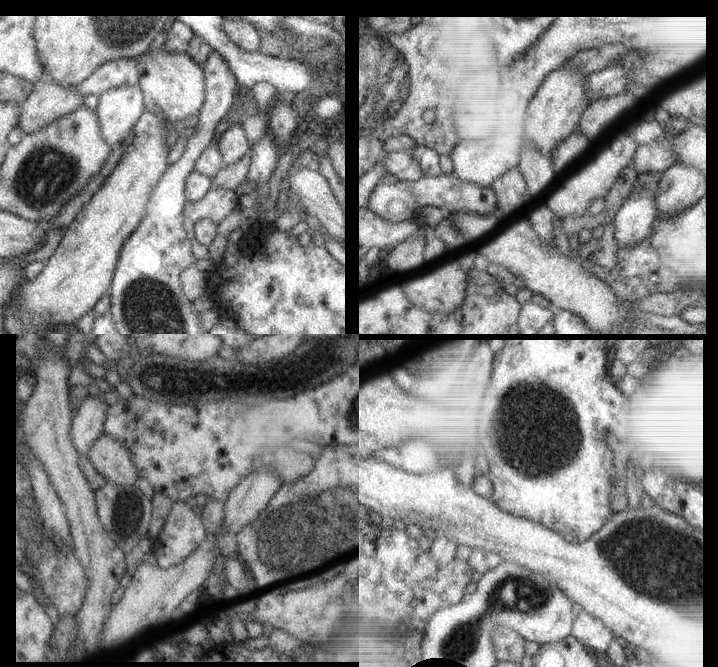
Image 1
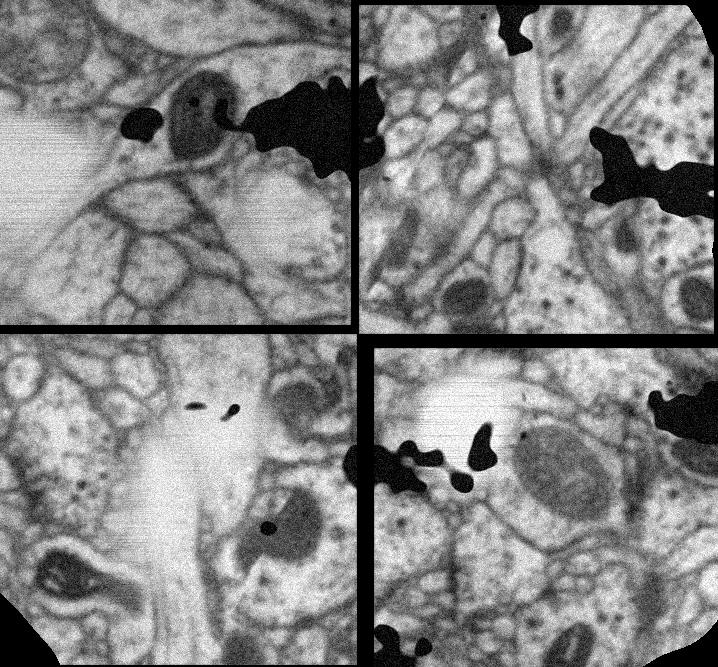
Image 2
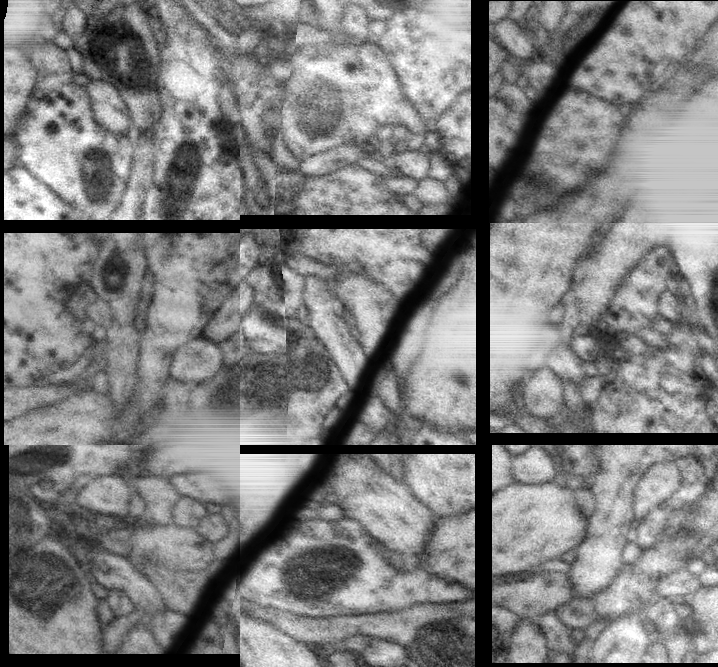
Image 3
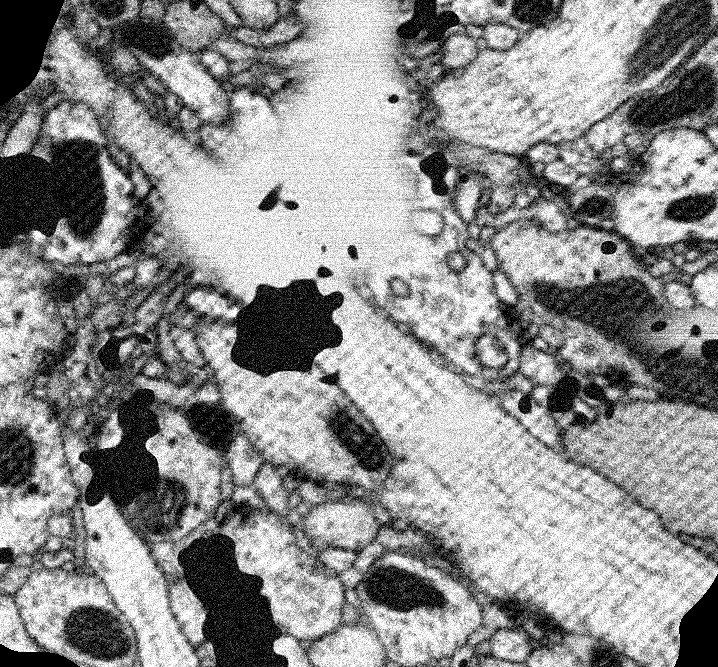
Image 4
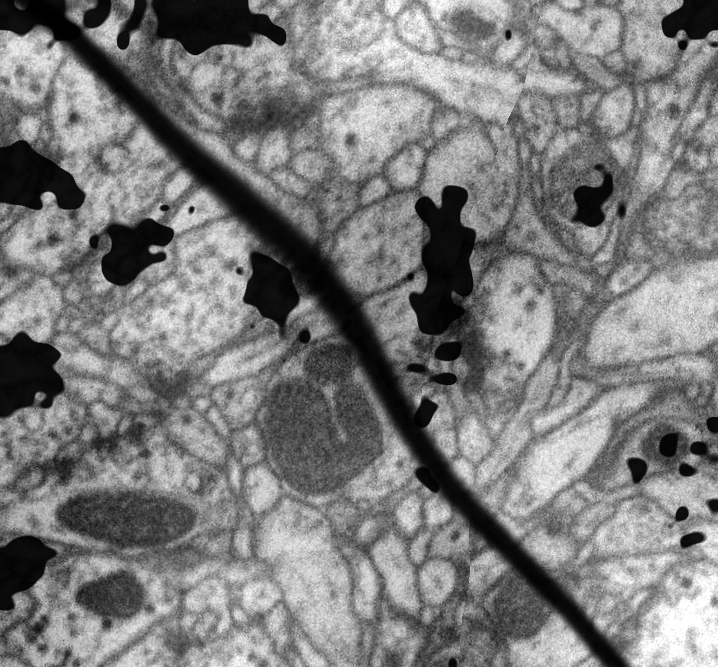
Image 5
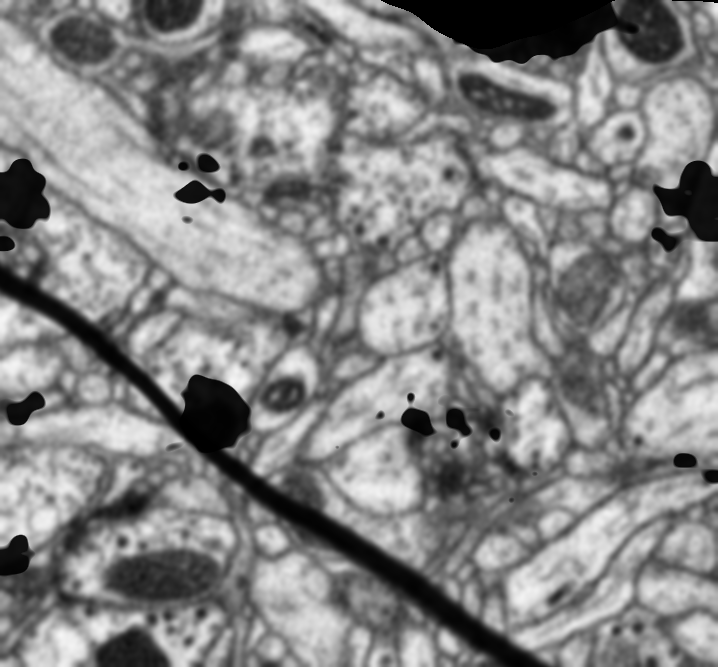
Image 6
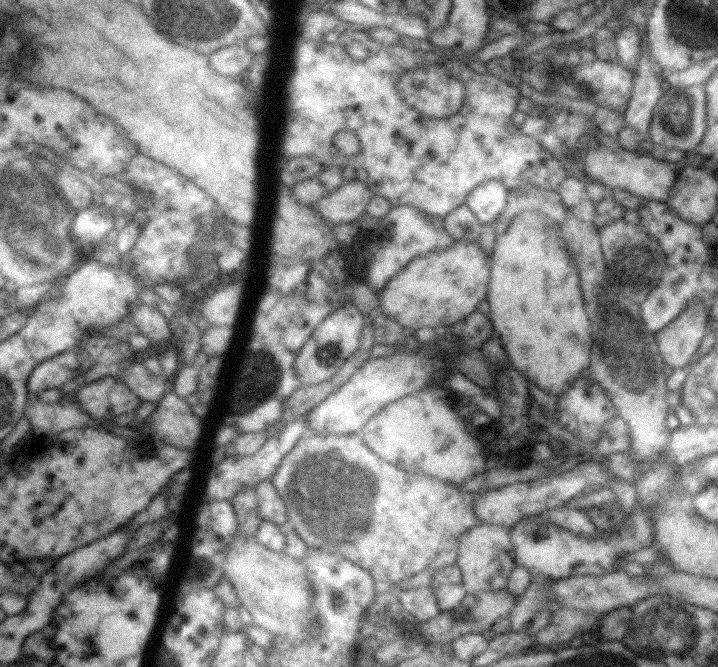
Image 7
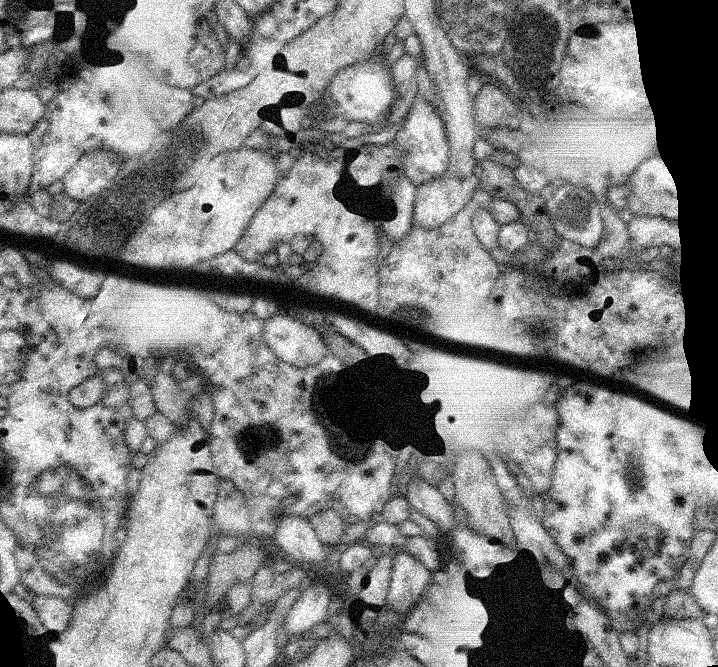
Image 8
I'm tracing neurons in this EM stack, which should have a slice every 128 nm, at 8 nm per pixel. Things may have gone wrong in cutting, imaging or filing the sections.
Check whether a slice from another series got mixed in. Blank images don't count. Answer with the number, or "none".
4

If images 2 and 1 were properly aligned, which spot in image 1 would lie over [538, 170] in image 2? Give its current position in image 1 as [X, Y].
[54, 387]

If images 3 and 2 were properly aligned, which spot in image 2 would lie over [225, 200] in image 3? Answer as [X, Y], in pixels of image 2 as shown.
[588, 364]

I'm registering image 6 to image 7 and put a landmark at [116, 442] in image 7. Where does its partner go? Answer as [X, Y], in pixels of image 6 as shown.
[54, 446]

